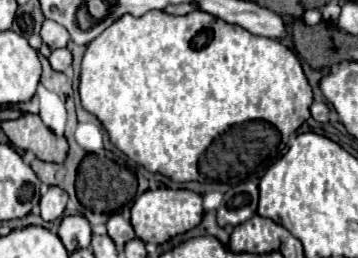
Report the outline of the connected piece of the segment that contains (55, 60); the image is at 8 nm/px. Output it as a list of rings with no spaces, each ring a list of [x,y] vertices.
[[[57,48],[57,50],[53,50],[51,56],[49,56],[49,64],[51,64],[53,70],[63,72],[65,68],[71,66],[71,52],[69,52],[67,48]]]

